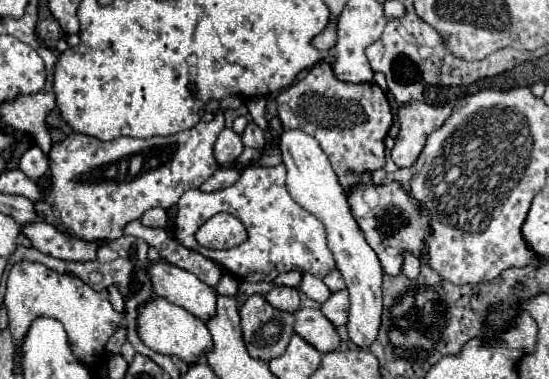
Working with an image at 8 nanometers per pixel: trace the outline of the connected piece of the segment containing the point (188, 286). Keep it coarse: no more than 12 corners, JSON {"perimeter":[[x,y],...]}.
{"perimeter":[[151,263],[159,297],[205,323],[219,295],[233,297],[239,281],[223,273],[209,287],[193,273],[169,263]]}

